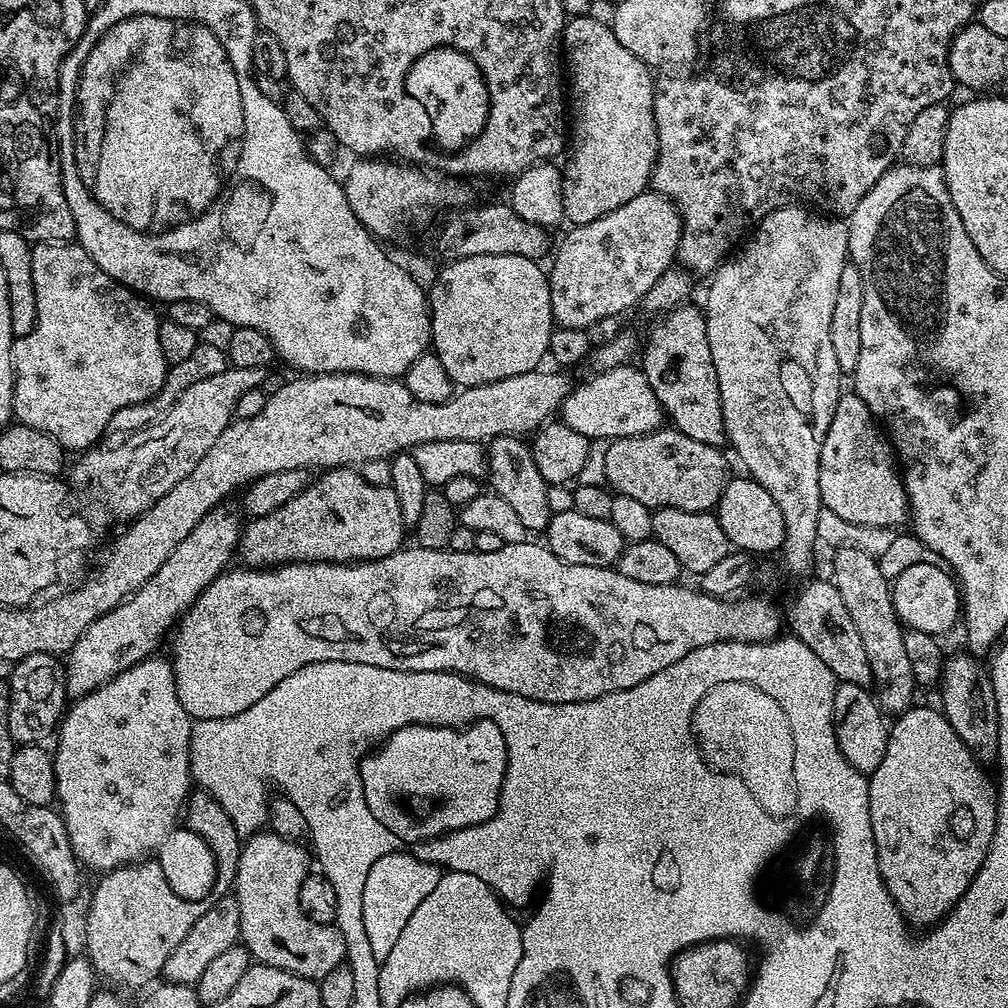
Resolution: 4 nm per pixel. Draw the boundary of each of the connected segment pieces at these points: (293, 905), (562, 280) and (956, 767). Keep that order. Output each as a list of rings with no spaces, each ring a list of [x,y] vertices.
[[[261,830],[247,837],[240,849],[234,895],[240,915],[240,940],[243,947],[247,948],[249,957],[257,964],[278,966],[282,970],[290,970],[294,974],[318,982],[326,974],[330,974],[334,966],[345,963],[348,947],[336,924],[319,924],[302,914],[298,890],[302,890],[302,882],[310,875],[310,852],[309,849],[307,852],[304,846],[303,843],[294,840],[284,840],[271,830]]]
[[[645,190],[626,206],[618,206],[610,214],[602,218],[594,218],[594,222],[578,224],[567,229],[564,241],[555,245],[554,255],[551,257],[552,268],[548,272],[550,286],[550,306],[552,319],[562,328],[583,328],[587,330],[598,318],[620,316],[627,308],[632,308],[643,301],[644,295],[666,274],[666,270],[673,267],[676,260],[676,250],[682,234],[680,211],[670,200],[658,192]]]
[[[913,706],[891,721],[886,756],[868,776],[870,822],[878,850],[878,870],[890,898],[909,925],[939,924],[966,894],[988,853],[996,829],[997,785],[987,776],[985,765],[970,754],[954,726],[936,708]]]

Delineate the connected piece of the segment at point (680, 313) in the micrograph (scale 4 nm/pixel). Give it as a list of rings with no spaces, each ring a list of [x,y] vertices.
[[[685,302],[657,320],[660,321],[648,332],[648,341],[642,344],[642,371],[649,386],[676,431],[686,434],[686,438],[694,438],[694,442],[723,445],[726,435],[722,398],[714,358],[710,358],[710,338],[706,334],[703,311],[696,309],[692,302]]]

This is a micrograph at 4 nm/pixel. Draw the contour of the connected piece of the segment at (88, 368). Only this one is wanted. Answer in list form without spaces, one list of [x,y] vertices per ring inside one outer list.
[[[33,243],[32,265],[38,318],[30,334],[12,341],[12,371],[16,378],[12,411],[19,423],[50,434],[66,450],[91,449],[99,441],[96,439],[107,433],[110,418],[122,406],[143,404],[162,390],[170,365],[162,354],[162,342],[158,342],[161,317],[156,316],[155,307],[145,297],[111,280],[79,243]]]

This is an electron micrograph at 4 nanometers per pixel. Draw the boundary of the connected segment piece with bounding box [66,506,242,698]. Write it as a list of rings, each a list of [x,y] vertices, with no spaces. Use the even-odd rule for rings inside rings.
[[[228,506],[211,508],[202,522],[198,522],[198,526],[194,526],[194,530],[178,542],[178,546],[174,546],[174,554],[162,562],[158,574],[154,574],[146,586],[133,592],[114,610],[98,617],[84,631],[82,638],[78,638],[66,656],[68,696],[85,696],[124,670],[130,670],[130,666],[149,659],[155,653],[152,651],[163,642],[164,635],[177,627],[178,621],[200,597],[202,590],[206,590],[206,586],[210,586],[210,582],[214,582],[233,563],[232,556],[234,560],[240,547],[241,531],[242,520]]]

